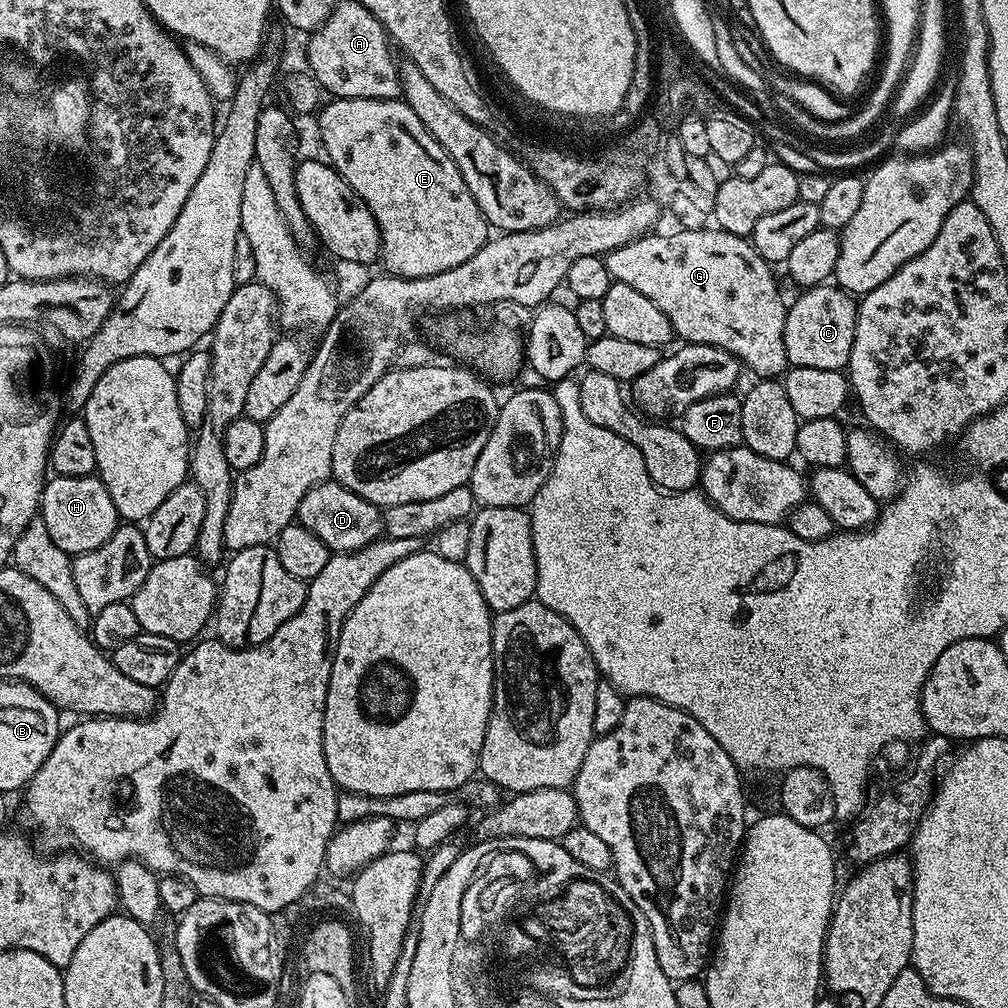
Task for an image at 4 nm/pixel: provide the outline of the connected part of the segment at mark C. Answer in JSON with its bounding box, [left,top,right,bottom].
[784,283,857,370]

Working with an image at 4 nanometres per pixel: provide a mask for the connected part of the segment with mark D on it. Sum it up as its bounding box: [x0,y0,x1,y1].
[296,482,382,554]

